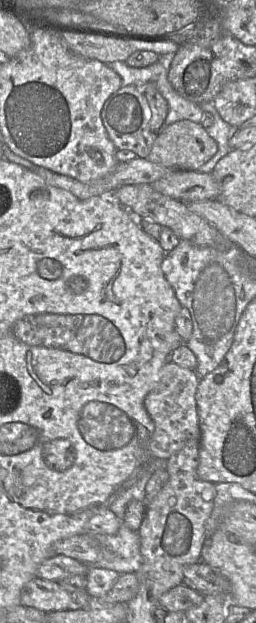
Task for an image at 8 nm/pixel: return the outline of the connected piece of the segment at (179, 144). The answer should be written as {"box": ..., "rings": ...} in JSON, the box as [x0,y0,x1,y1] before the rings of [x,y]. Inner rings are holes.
{"box":[147,120,217,170],"rings":[[[180,120],[162,128],[147,159],[169,169],[197,170],[217,150],[216,141],[200,123]]]}

